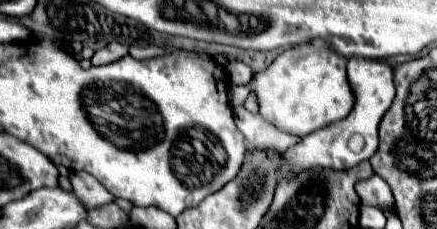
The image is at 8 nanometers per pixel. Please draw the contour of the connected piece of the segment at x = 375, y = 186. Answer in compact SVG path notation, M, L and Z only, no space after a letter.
M372 174L368 180L360 180L356 184L356 192L360 196L362 206L374 206L382 212L394 212L396 210L396 200L390 192L390 186L378 176Z

